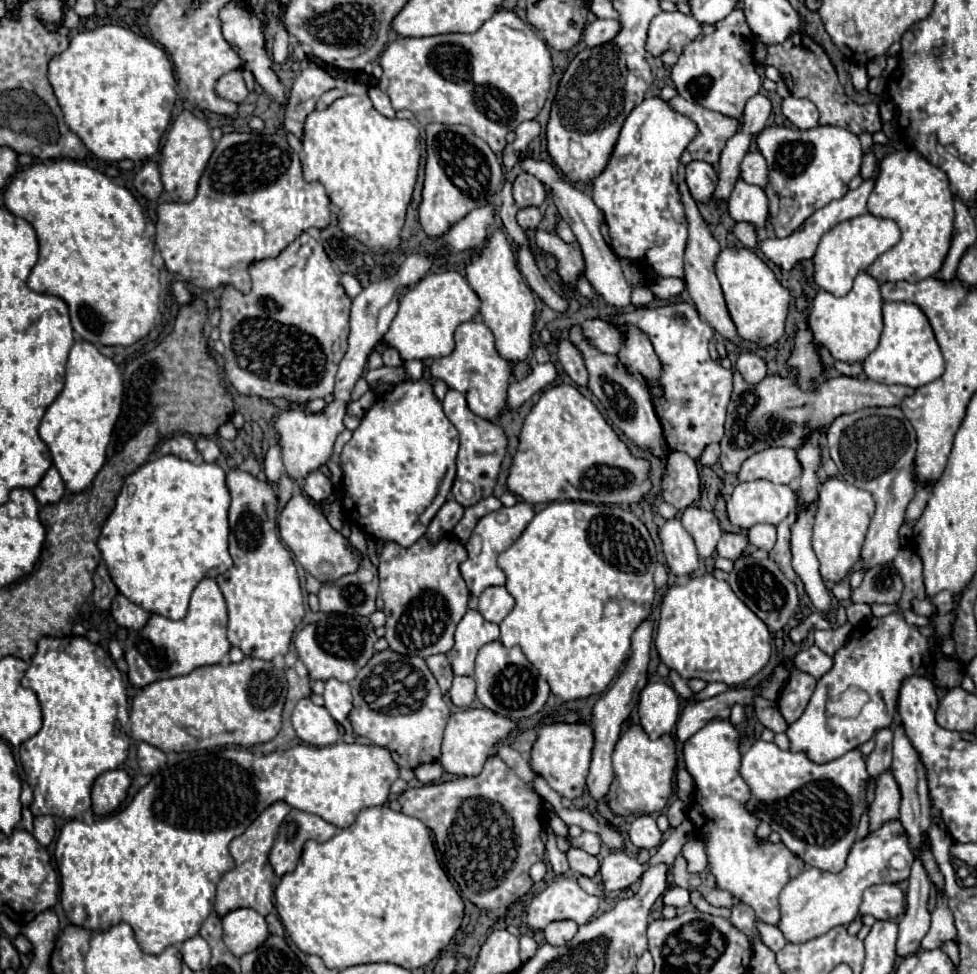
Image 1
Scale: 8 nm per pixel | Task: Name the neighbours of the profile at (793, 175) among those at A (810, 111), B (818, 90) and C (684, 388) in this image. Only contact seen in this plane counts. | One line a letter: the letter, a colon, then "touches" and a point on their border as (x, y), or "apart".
A: touches (804, 129)
B: touches (840, 126)
C: apart

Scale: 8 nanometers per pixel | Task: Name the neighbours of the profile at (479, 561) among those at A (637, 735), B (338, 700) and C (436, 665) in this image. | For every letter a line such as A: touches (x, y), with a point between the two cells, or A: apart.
A: apart
B: apart
C: apart

